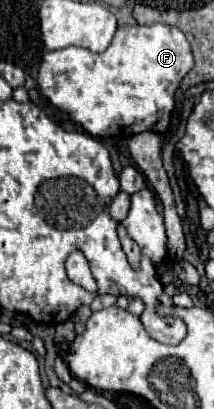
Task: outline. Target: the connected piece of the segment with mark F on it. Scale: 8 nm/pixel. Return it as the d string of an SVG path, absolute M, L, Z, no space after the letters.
M129 25L119 27L111 45L103 53L93 53L83 47L65 47L59 51L47 51L39 67L41 93L61 111L65 111L75 123L79 123L93 137L131 137L135 133L153 131L165 133L175 109L175 91L181 79L193 69L191 45L183 31L173 25Z

